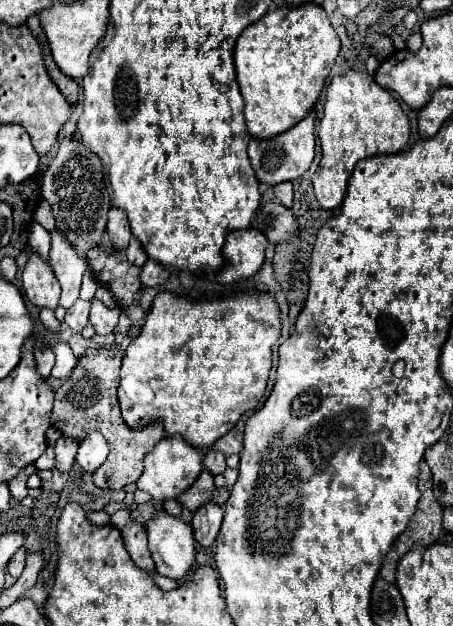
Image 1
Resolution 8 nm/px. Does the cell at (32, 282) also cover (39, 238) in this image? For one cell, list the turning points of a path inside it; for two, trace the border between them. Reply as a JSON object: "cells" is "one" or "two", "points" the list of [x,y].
{"cells":"two","points":[[27,246],[30,246],[34,253],[39,254],[46,263],[51,264]]}

